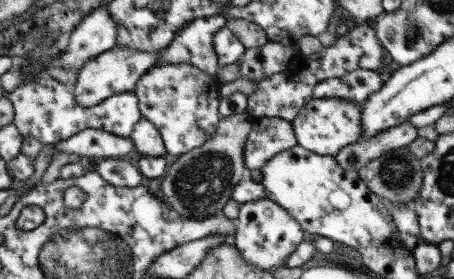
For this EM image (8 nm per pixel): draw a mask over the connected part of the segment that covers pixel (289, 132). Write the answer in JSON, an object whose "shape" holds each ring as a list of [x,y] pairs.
{"shape":[[[260,118],[254,120],[243,151],[245,169],[260,170],[278,153],[283,153],[296,144],[291,123],[281,118]]]}

